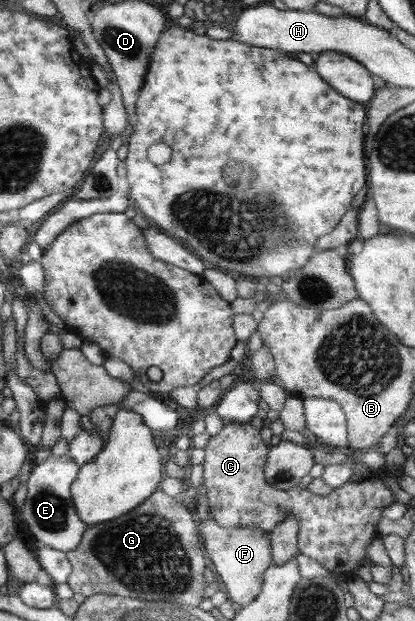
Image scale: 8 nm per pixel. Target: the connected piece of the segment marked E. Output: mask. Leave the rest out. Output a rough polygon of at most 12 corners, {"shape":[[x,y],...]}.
{"shape":[[33,464],[20,511],[39,545],[67,554],[88,526],[70,492],[80,466]]}

